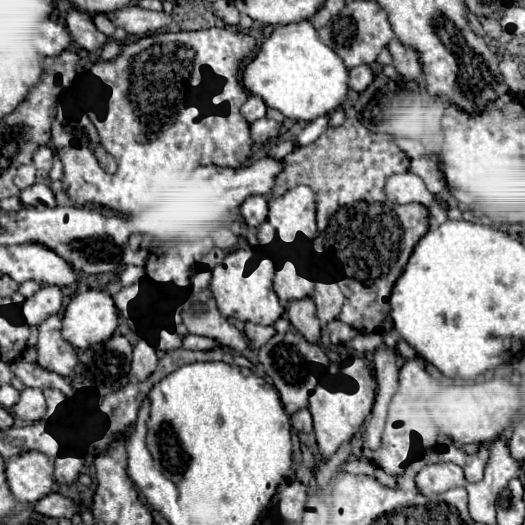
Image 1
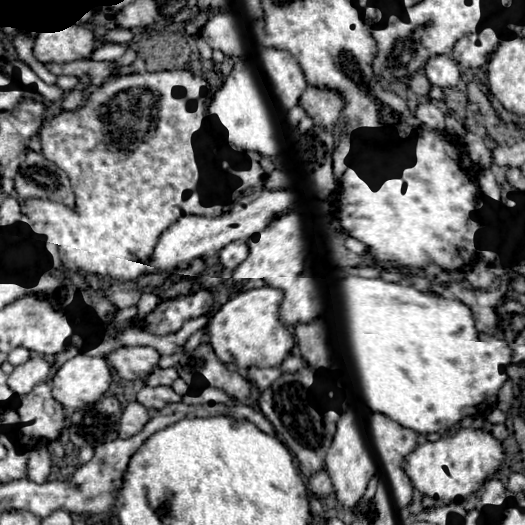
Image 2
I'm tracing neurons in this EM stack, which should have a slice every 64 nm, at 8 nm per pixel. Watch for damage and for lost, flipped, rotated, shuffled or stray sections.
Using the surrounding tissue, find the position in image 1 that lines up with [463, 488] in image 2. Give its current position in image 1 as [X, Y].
[489, 435]

